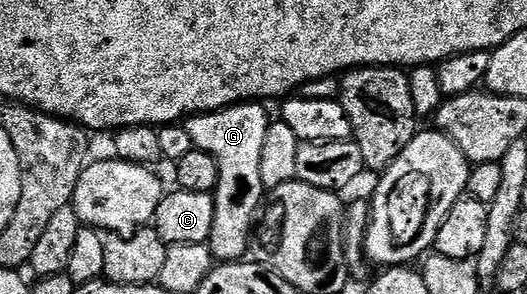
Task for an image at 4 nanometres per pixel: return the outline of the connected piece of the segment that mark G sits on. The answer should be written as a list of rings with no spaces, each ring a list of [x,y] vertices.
[[[264,104],[229,105],[213,113],[192,114],[183,121],[194,146],[207,151],[207,155],[219,163],[219,183],[212,192],[215,199],[215,223],[211,223],[211,235],[207,242],[217,263],[239,261],[248,254],[245,252],[249,249],[249,241],[251,245],[255,222],[267,197],[259,166],[263,156],[263,138],[267,136],[271,116],[261,105]]]

